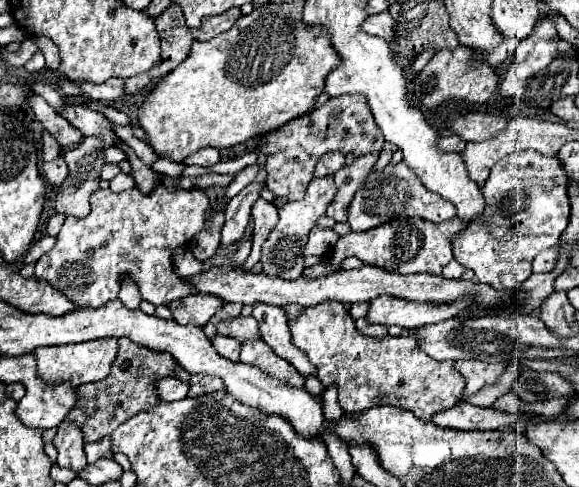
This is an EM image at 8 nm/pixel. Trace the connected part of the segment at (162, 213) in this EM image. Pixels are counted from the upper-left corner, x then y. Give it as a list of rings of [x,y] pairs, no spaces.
[[[156,185],[152,193],[140,193],[138,189],[112,193],[110,189],[98,189],[90,197],[90,203],[92,211],[84,219],[66,217],[56,245],[36,263],[36,279],[66,293],[76,309],[100,307],[116,299],[124,277],[132,277],[140,285],[142,299],[156,307],[190,295],[190,287],[172,269],[172,255],[204,231],[210,221],[214,209],[202,189],[170,191],[164,185]]]

